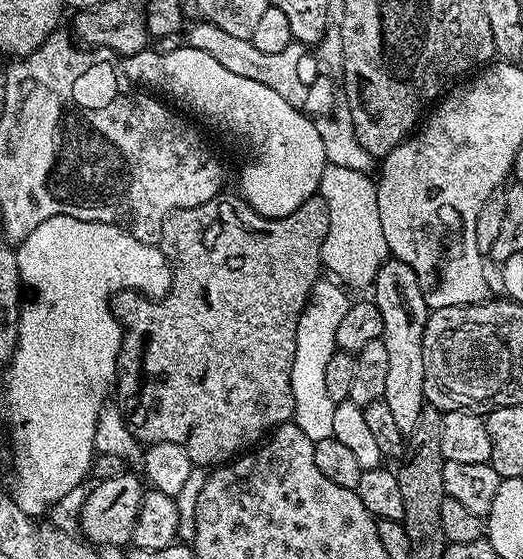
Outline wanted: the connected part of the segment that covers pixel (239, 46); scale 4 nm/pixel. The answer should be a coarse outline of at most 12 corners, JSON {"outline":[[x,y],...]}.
{"outline":[[204,20],[184,41],[310,116],[330,115],[329,79],[308,45],[262,52]]}

